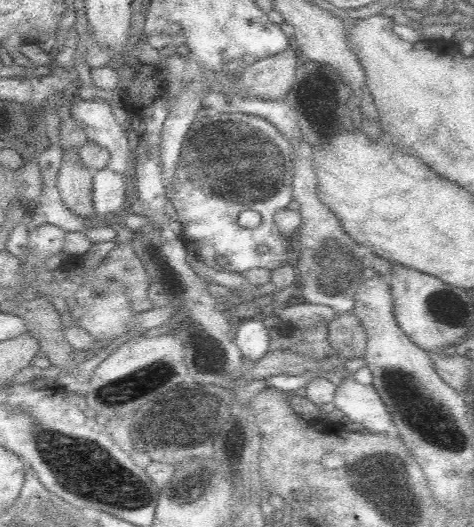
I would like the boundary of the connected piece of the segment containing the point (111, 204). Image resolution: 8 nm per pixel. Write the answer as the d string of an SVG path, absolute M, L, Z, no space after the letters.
M98 170L94 172L94 192L92 192L92 200L94 200L94 210L96 220L100 220L102 216L112 214L126 214L126 188L132 182L124 176L118 176L116 172L110 170Z

